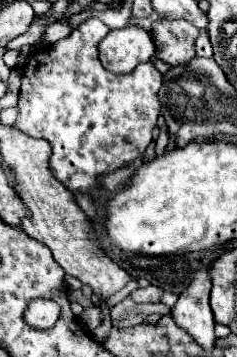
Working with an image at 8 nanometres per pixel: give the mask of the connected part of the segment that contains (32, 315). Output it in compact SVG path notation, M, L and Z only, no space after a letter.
M35 299L35 301L29 303L29 307L25 311L25 321L31 327L37 327L37 329L49 329L49 327L55 325L59 315L60 307L55 301Z

